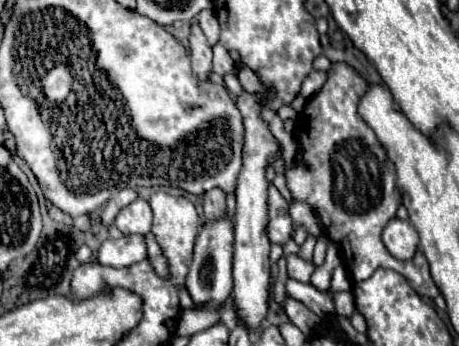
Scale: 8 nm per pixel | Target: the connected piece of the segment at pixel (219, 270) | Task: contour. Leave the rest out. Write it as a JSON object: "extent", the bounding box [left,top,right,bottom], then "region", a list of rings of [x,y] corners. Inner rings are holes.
{"extent":[185,219,233,309],"region":[[[227,219],[205,223],[197,241],[195,255],[189,267],[185,287],[195,303],[195,309],[213,309],[221,307],[231,295],[233,279],[231,279],[231,257],[233,257],[233,223]]]}

